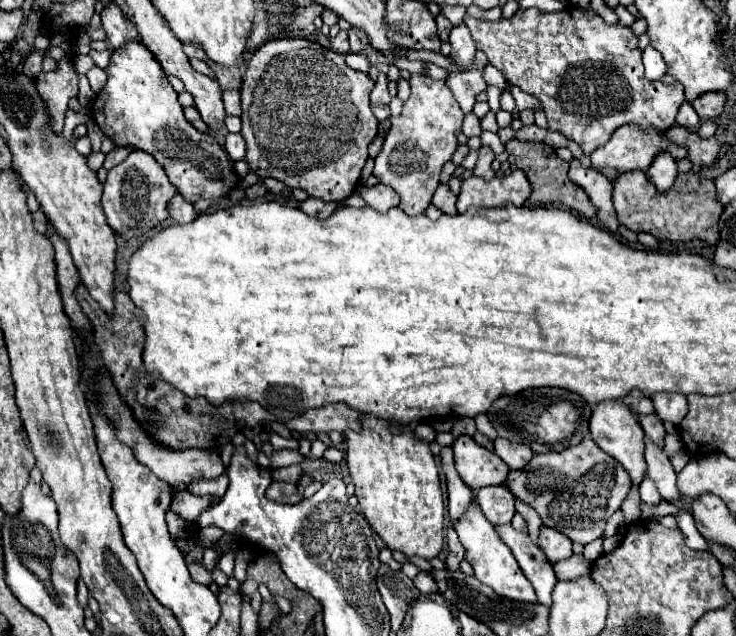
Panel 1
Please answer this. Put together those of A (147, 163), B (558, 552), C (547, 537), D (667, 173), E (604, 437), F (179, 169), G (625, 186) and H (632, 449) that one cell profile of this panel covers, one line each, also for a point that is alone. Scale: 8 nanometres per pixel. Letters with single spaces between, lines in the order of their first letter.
A
B C
D
E H
F
G

